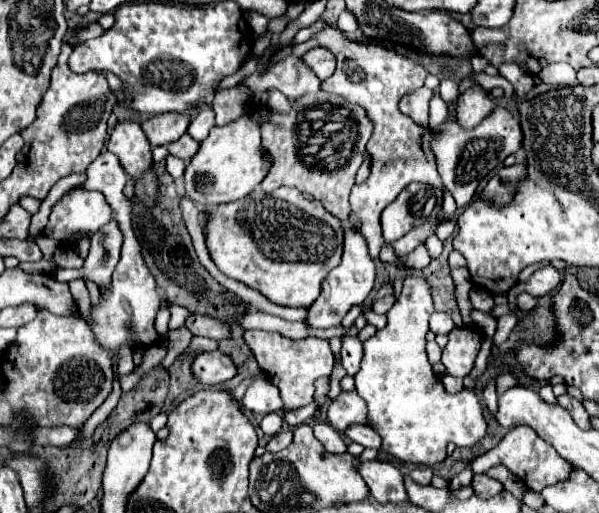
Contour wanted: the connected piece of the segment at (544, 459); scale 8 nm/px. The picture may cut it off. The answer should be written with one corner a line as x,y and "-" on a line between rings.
519,425
519,427
511,429
495,449
491,449
489,453
471,461
473,473
485,473
487,469
491,469
495,465
505,465
513,475
517,475
533,491
541,491
547,485
567,481
569,473
573,471
571,463
567,463
561,455
557,455
557,451
553,447
545,445
543,439
531,427
525,427
525,425

